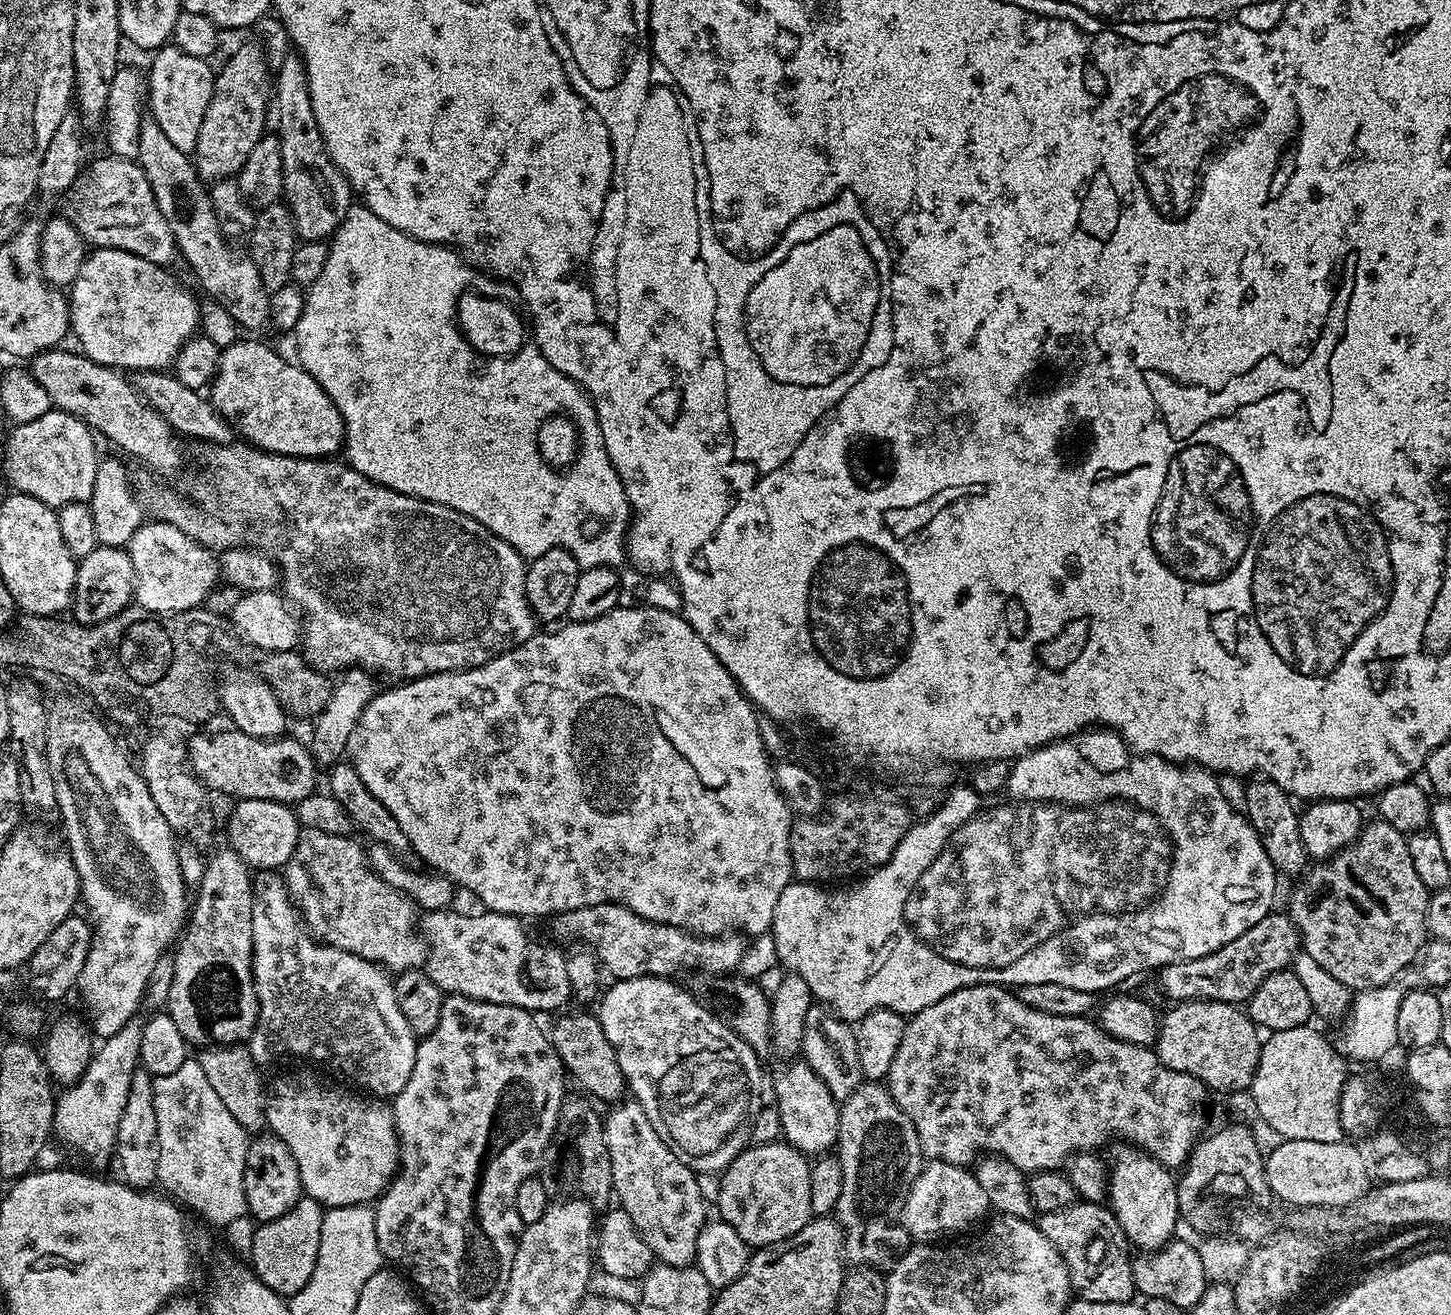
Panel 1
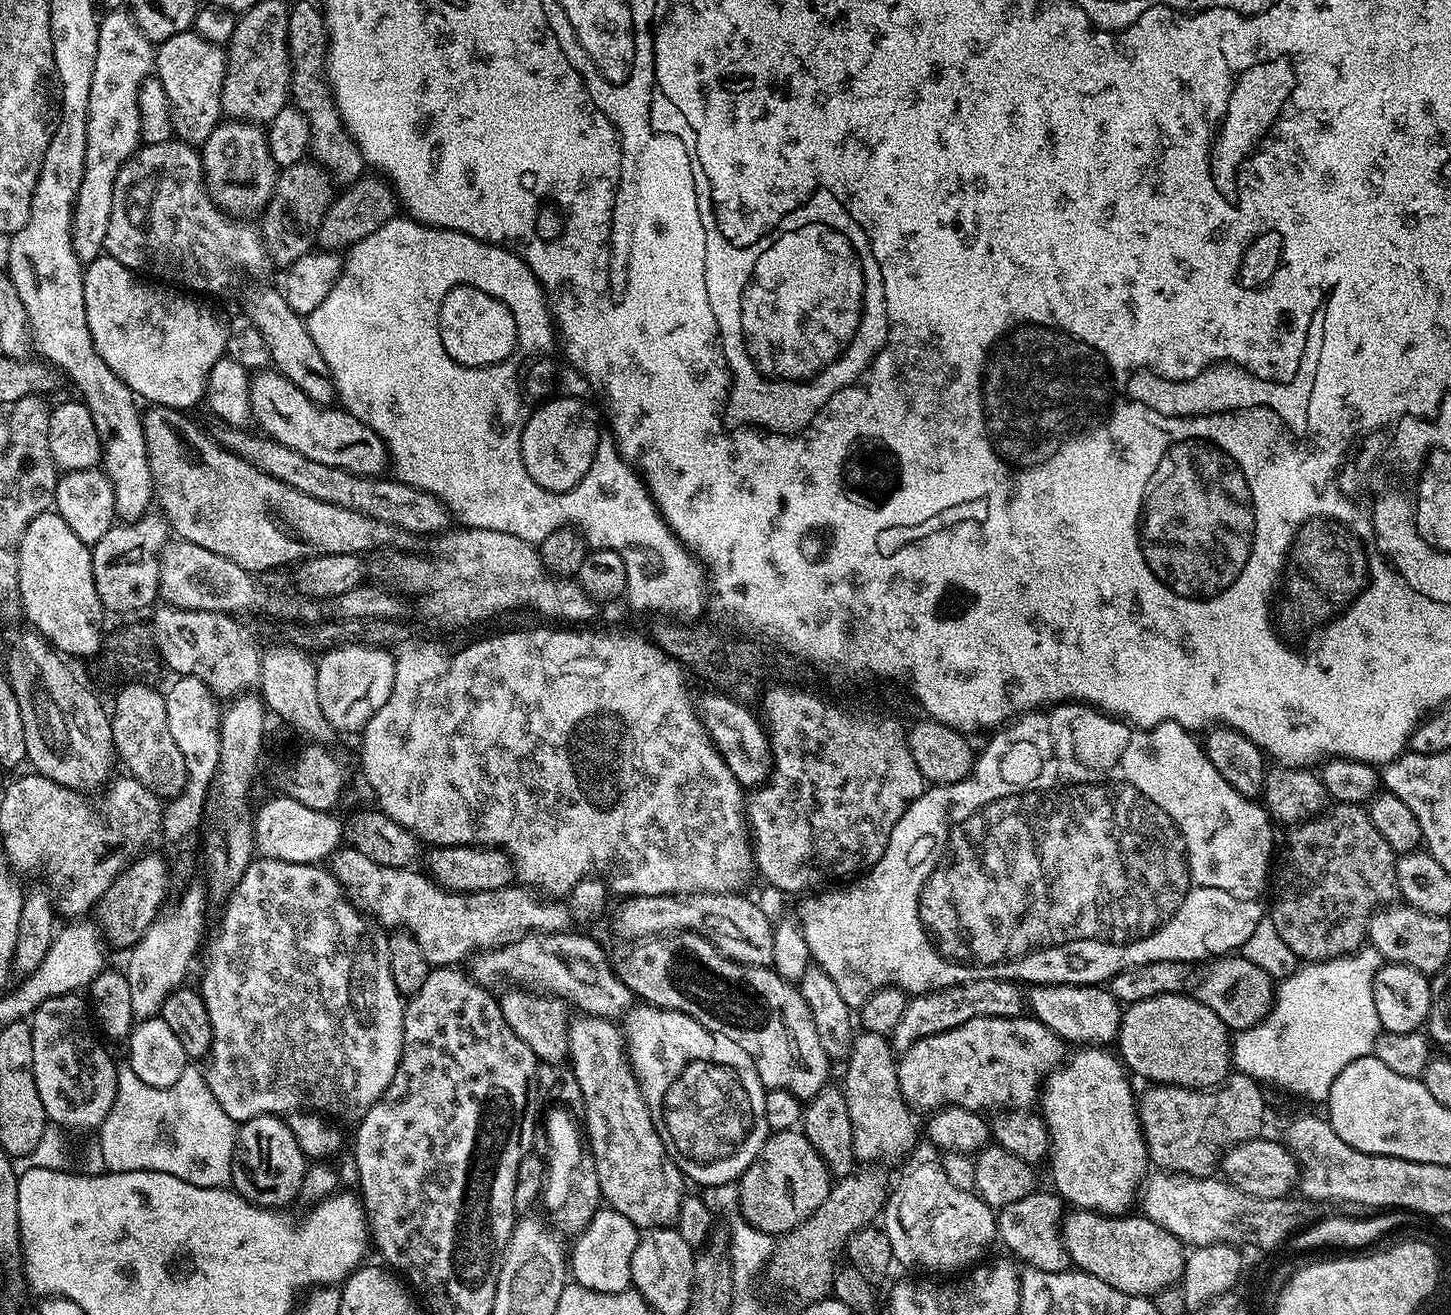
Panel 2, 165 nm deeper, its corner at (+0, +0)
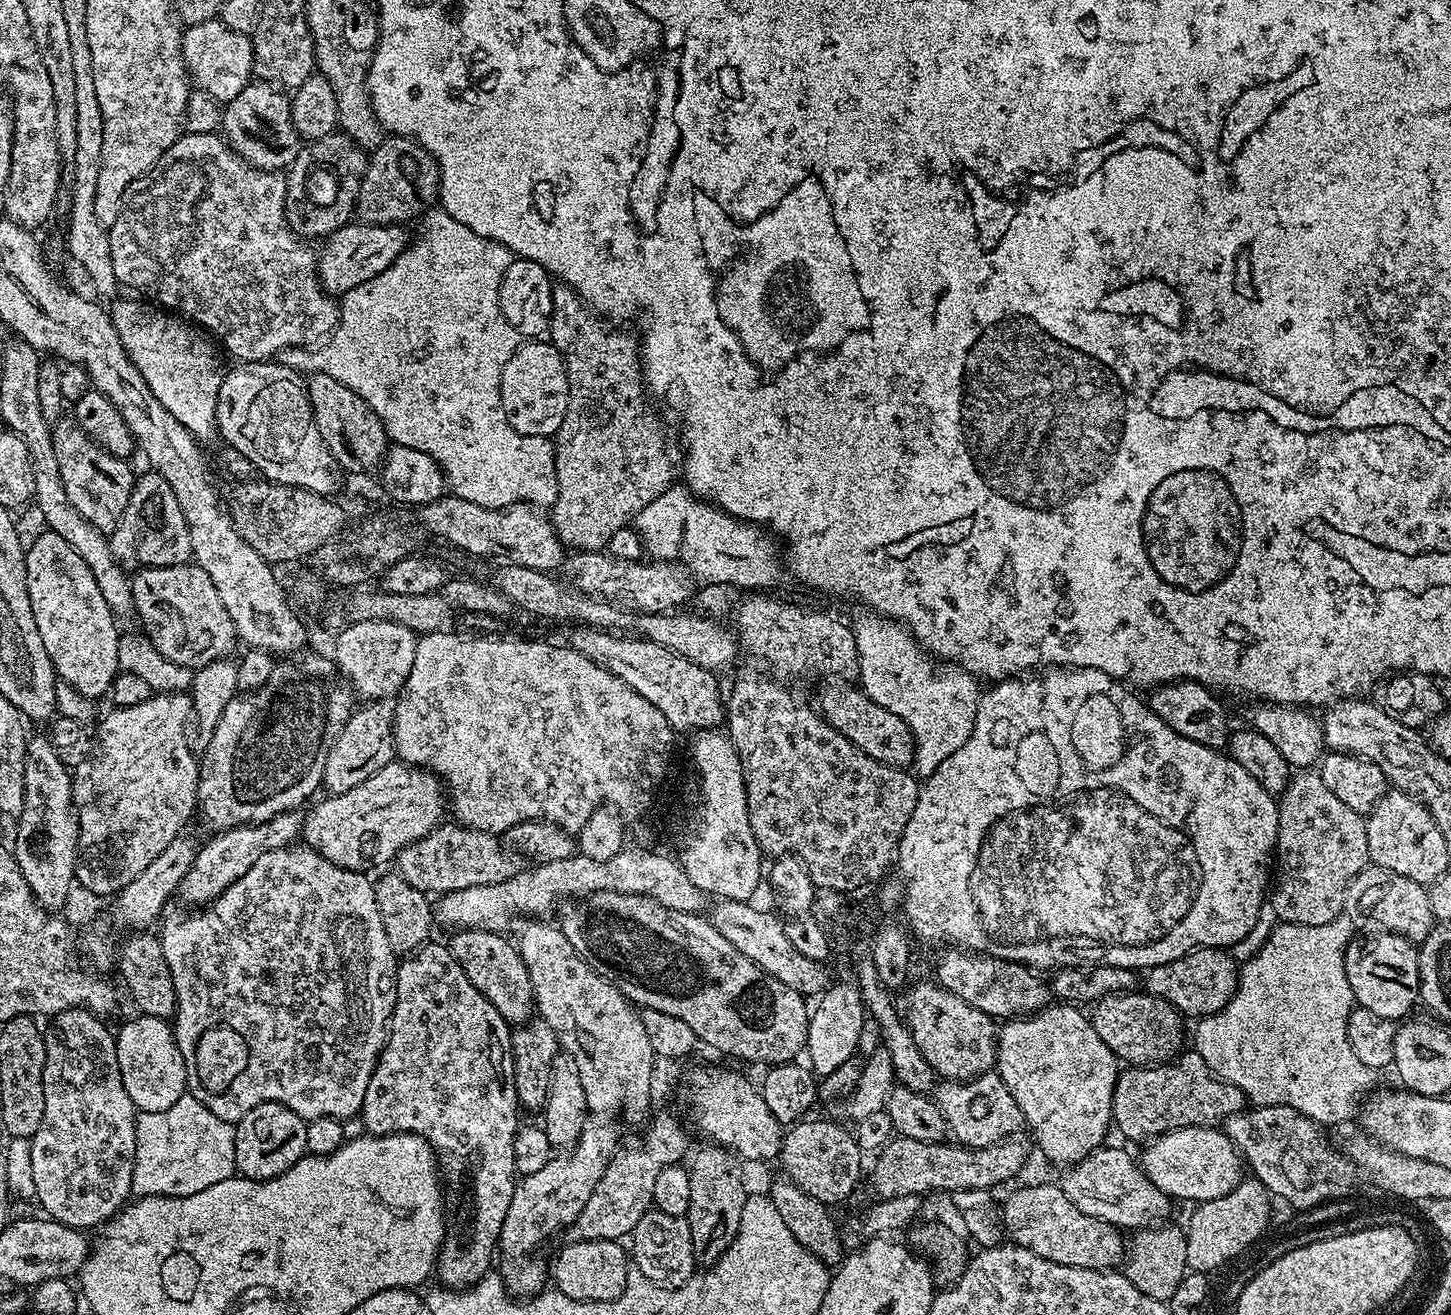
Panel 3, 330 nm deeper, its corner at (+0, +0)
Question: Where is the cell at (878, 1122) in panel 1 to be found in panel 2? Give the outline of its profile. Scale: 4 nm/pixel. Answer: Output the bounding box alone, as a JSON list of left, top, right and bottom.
[842,1031,916,1162]

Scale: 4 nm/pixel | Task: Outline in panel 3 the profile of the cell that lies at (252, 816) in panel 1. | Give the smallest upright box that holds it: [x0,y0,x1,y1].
[303,762,446,874]

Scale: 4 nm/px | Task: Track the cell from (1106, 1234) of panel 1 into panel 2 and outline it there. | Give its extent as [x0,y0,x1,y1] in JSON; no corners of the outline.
[996,1191,1070,1271]

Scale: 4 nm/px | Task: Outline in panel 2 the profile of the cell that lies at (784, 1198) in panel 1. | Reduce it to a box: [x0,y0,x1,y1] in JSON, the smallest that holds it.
[739,1131,834,1234]

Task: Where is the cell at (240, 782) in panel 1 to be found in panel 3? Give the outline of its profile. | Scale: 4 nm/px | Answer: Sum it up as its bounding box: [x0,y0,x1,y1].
[322,698,396,796]

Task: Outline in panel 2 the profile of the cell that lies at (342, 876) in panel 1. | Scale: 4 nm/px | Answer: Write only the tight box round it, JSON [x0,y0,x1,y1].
[330,846,569,966]

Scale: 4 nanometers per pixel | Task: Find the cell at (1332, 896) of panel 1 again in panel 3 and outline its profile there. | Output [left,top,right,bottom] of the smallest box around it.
[1270,771,1370,926]

